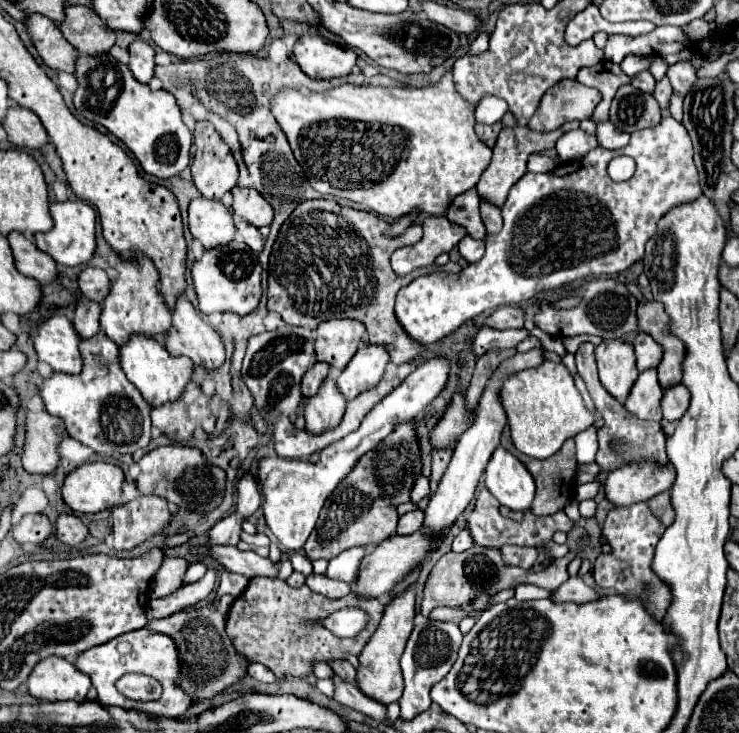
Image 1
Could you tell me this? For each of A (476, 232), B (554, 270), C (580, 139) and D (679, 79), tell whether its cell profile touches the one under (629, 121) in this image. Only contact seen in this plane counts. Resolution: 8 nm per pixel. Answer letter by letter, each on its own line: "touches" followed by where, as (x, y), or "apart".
A: apart
B: touches (647, 127)
C: apart
D: apart

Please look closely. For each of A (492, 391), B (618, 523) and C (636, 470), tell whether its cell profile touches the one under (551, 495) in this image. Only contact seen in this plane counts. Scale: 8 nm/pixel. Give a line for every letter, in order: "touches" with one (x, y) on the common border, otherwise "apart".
A: touches (502, 434)
B: apart
C: apart

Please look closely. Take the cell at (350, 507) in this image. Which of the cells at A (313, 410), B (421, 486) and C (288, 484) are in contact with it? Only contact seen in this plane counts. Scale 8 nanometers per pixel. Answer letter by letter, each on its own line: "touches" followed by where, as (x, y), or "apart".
A: apart
B: touches (412, 487)
C: touches (347, 475)

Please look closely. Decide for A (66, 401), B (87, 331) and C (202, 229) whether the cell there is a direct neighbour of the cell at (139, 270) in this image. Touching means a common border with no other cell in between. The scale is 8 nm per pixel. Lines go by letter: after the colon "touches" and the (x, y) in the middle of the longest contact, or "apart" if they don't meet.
A: touches (109, 338)
B: touches (99, 317)
C: apart

